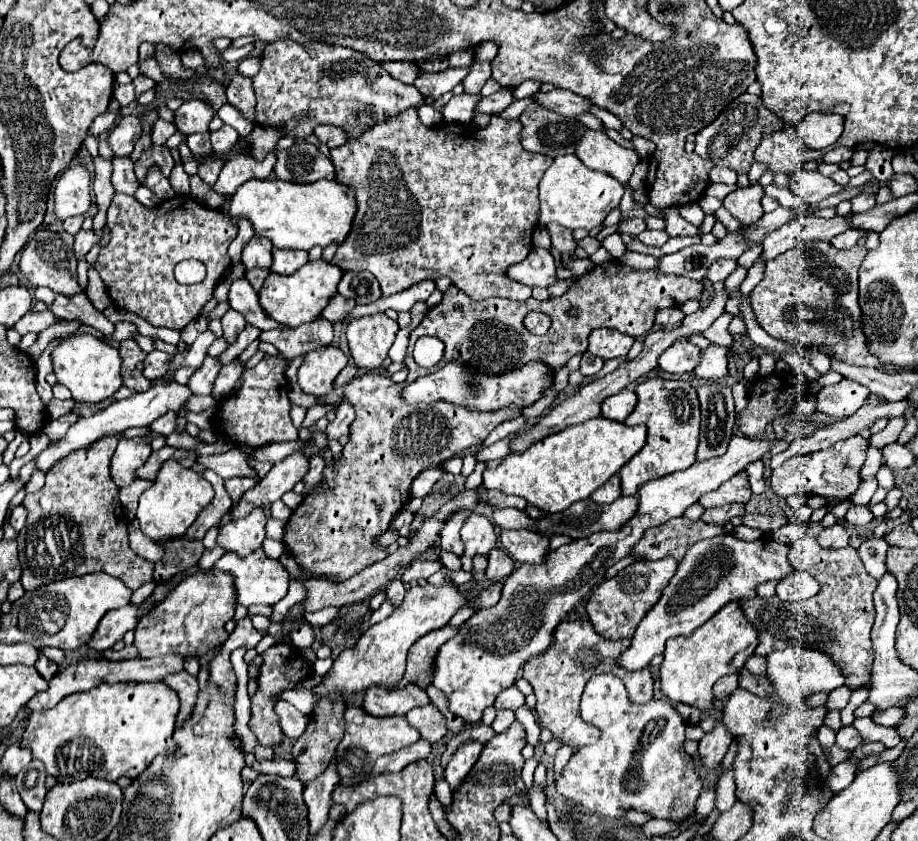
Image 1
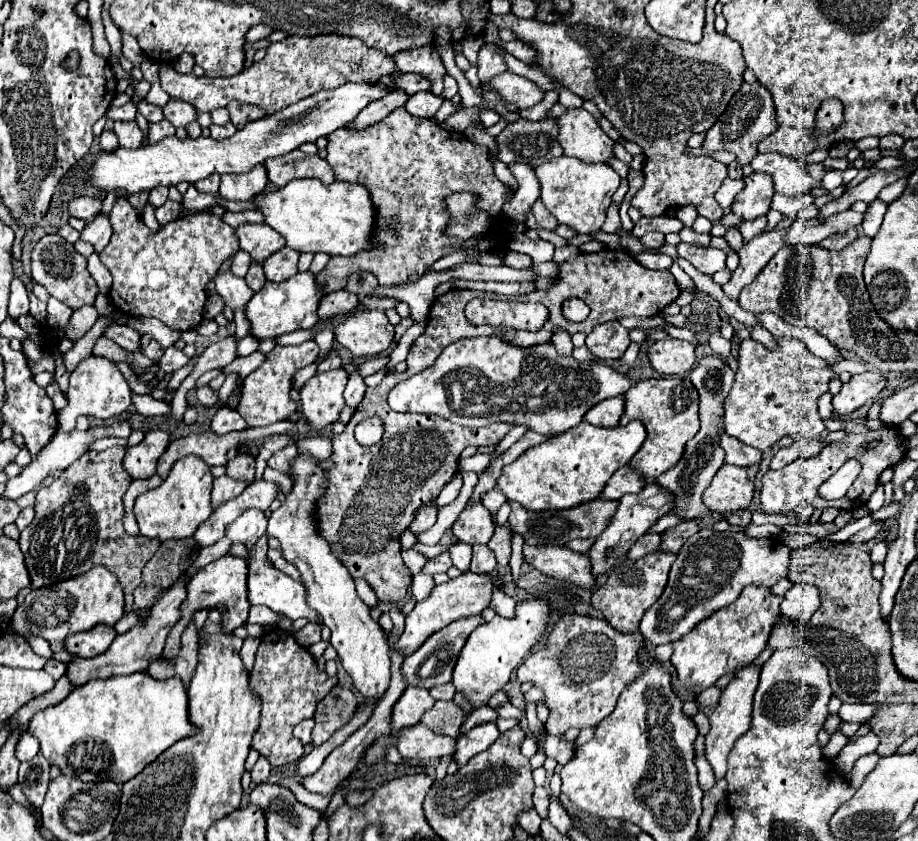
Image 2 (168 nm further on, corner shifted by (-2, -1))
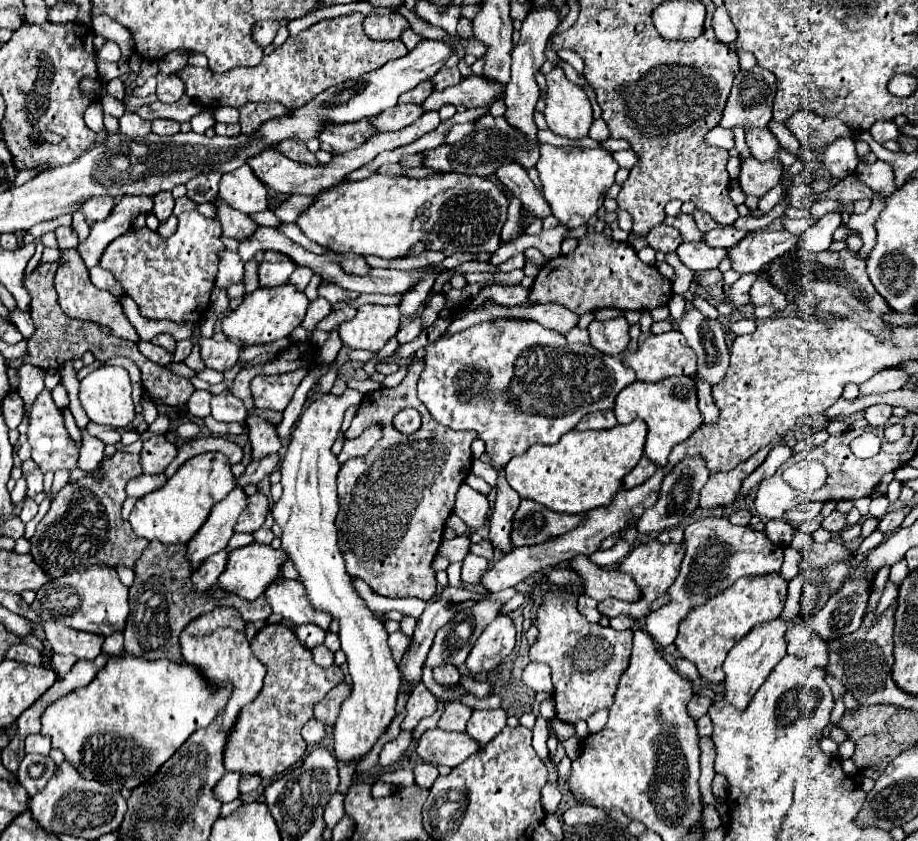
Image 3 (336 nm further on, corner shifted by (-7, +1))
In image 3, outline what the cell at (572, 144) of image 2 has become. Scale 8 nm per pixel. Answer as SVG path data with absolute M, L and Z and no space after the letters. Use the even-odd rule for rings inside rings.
M561 68L547 74L547 108L545 120L553 134L581 140L589 136L593 124L593 108L585 92L565 78Z

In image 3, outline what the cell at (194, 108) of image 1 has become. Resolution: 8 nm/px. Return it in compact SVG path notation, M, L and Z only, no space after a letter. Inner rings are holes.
M163 76L163 78L159 78L157 98L161 102L167 102L167 104L179 102L183 94L185 94L185 86L183 86L183 82L177 76Z

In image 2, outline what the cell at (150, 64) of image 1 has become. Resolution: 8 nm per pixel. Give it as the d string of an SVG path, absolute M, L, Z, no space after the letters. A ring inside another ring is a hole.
M320 34L310 38L288 36L282 42L274 42L260 62L254 62L250 68L232 78L198 78L194 74L178 74L172 66L162 66L160 84L164 92L192 104L198 112L212 112L216 108L224 108L230 100L238 100L260 106L266 114L272 114L288 104L316 94L318 90L332 90L346 82L376 80L376 76L388 76L388 72L396 72L394 56L370 48L352 36Z

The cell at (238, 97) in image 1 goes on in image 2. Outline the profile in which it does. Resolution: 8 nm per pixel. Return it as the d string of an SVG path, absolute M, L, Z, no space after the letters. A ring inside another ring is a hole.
M232 100L232 104L228 104L226 108L228 108L228 112L230 112L232 124L234 124L238 130L244 128L248 122L258 120L258 118L262 118L262 116L266 114L262 108L256 108L256 106L244 106L244 104L236 102L236 100Z

